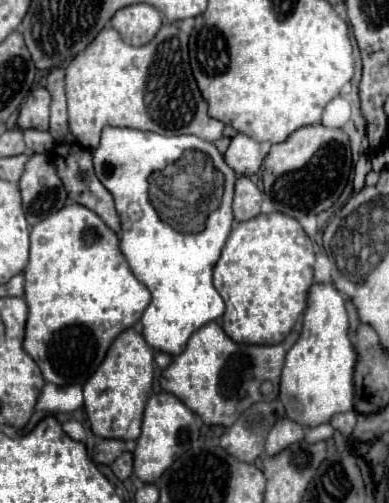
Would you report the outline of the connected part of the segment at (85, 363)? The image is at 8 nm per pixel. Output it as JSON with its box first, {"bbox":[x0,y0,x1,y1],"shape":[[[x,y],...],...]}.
{"bbox":[24,204,152,386],"shape":[[[80,204],[64,206],[62,210],[54,212],[54,216],[48,216],[30,230],[30,260],[24,270],[24,278],[24,298],[30,310],[26,322],[24,350],[40,366],[44,380],[58,386],[82,386],[104,360],[106,350],[110,348],[114,338],[120,332],[132,328],[142,318],[152,298],[150,290],[142,282],[138,282],[132,270],[128,268],[128,262],[118,246],[118,236],[102,222],[102,218],[96,212]]]}

